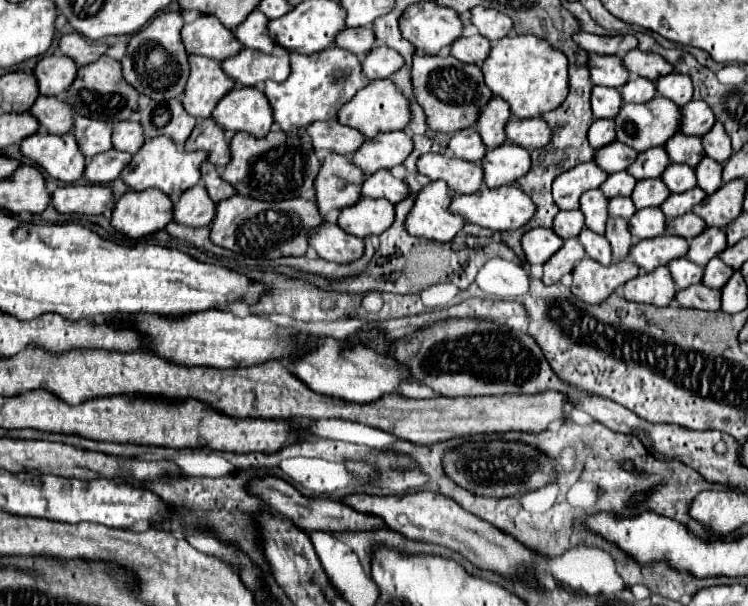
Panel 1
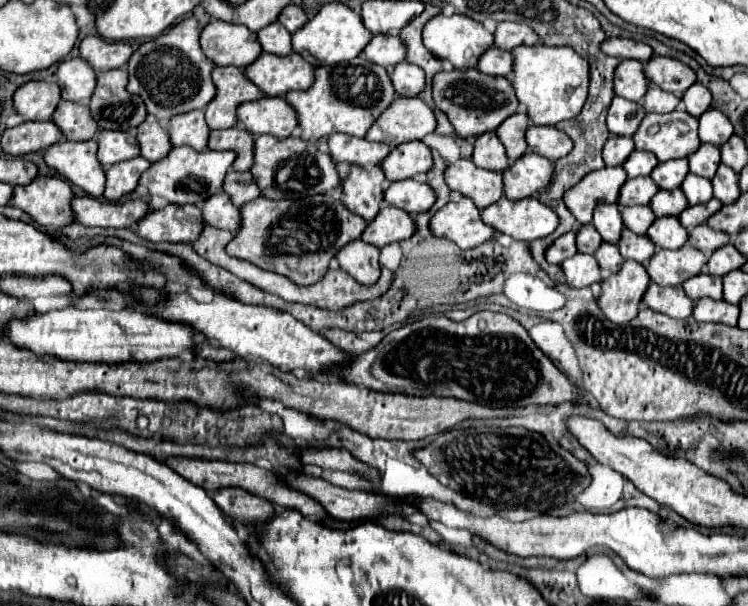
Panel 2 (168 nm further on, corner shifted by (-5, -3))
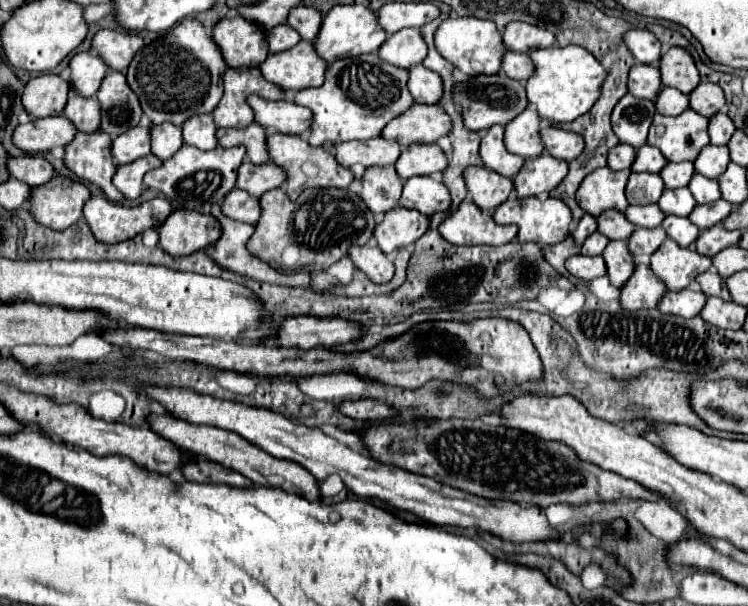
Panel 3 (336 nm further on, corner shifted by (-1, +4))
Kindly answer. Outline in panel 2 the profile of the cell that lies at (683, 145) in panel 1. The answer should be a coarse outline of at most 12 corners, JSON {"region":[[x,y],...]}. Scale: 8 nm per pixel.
{"region":[[702,144],[688,156],[690,172],[702,178],[716,174],[720,148]]}

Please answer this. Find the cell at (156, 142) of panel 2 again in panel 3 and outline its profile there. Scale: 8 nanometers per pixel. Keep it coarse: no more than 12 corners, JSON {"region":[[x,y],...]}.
{"region":[[152,125],[152,153],[160,161],[182,147],[182,129]]}

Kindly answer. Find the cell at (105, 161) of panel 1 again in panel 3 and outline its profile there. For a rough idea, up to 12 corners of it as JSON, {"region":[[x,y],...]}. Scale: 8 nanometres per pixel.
{"region":[[154,155],[134,165],[116,165],[114,187],[126,197],[142,193],[146,171],[160,167]]}

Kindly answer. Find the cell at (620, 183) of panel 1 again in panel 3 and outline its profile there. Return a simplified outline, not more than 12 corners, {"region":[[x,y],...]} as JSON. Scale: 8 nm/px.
{"region":[[632,173],[626,185],[630,205],[660,199],[664,181],[654,173]]}

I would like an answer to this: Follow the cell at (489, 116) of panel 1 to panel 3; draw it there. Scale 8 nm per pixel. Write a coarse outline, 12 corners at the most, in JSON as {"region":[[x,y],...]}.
{"region":[[534,105],[504,127],[504,145],[520,157],[542,153]]}

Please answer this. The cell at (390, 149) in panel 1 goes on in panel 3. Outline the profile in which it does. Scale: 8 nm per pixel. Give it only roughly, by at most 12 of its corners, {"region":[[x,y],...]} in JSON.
{"region":[[410,145],[396,161],[402,181],[444,171],[446,155],[438,145]]}

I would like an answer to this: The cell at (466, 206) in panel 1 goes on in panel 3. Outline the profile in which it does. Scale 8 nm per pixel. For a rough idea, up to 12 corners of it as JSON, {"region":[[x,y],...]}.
{"region":[[510,197],[496,223],[518,225],[518,241],[562,241],[572,221],[554,197]]}

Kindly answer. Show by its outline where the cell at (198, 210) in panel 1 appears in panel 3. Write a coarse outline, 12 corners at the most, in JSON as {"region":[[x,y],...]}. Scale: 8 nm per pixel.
{"region":[[232,189],[220,209],[226,217],[256,225],[258,197]]}

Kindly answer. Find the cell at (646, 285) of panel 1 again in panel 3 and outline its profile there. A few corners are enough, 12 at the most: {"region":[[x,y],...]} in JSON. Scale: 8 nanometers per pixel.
{"region":[[690,287],[666,291],[658,309],[662,313],[696,317],[706,303],[702,291]]}

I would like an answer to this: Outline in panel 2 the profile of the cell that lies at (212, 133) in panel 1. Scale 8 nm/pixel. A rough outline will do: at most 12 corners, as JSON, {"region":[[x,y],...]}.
{"region":[[240,126],[212,130],[210,150],[238,152],[238,172],[252,168],[254,136]]}

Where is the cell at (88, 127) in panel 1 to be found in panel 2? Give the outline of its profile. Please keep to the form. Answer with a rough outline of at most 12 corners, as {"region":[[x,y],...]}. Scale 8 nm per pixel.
{"region":[[104,132],[98,160],[104,168],[140,156],[136,132]]}

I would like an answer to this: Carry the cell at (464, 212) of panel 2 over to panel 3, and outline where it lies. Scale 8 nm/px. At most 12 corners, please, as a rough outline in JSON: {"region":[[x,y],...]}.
{"region":[[472,199],[438,231],[452,245],[504,245],[516,225],[496,225]]}

